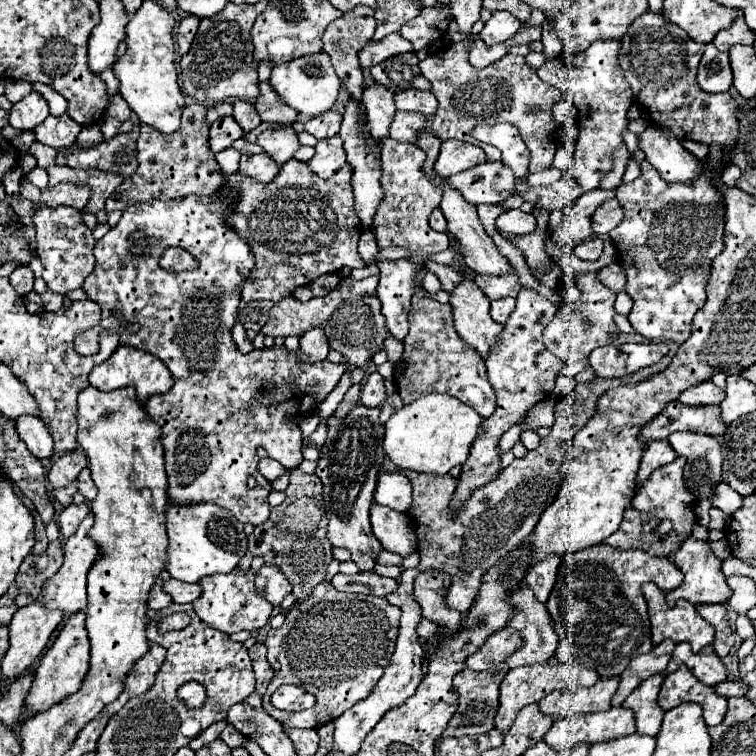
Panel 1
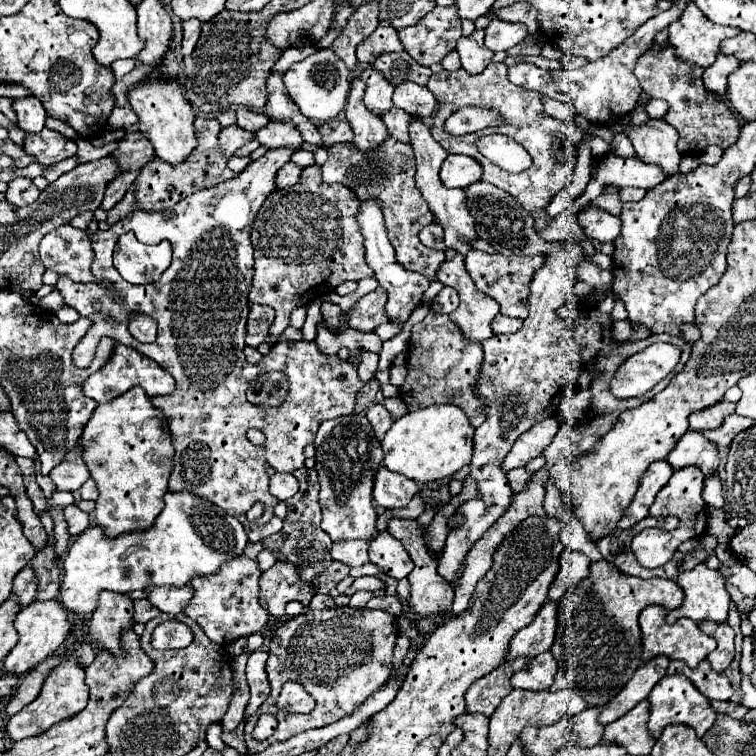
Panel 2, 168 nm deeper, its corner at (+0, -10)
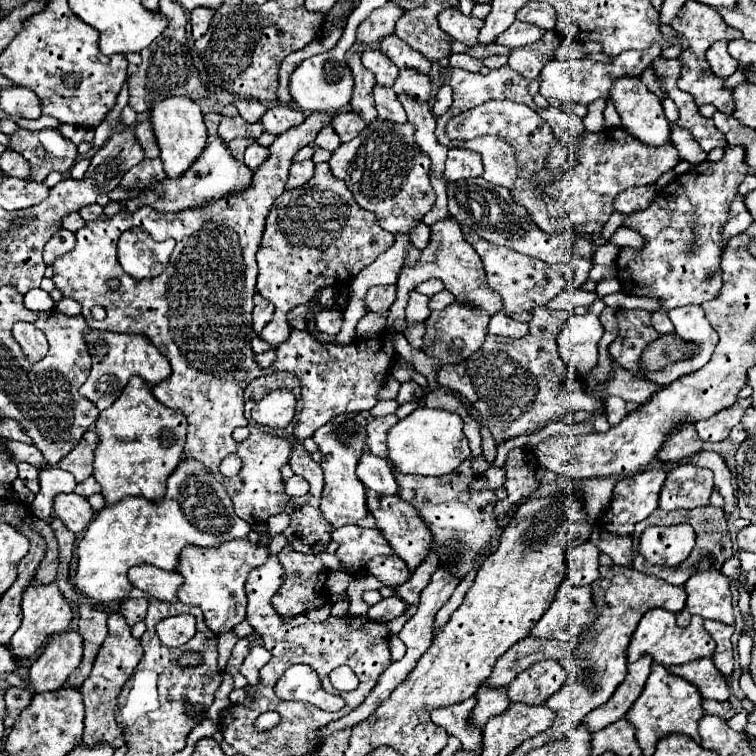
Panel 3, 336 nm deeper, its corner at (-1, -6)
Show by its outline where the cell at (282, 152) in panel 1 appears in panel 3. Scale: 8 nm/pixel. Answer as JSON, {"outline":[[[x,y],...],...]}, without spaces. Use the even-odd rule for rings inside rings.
{"outline":[[[273,106],[263,114],[261,124],[265,126],[265,130],[269,134],[279,136],[289,128],[299,126],[303,120],[305,120],[305,114],[301,110],[295,110],[295,108],[289,108],[289,106]]]}

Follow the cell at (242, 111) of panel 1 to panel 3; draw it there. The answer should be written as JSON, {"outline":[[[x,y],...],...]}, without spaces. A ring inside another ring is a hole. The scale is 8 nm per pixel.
{"outline":[[[237,98],[233,102],[239,110],[239,116],[245,120],[245,122],[259,122],[261,116],[267,112],[267,106],[261,104],[259,100],[253,100],[253,98]]]}

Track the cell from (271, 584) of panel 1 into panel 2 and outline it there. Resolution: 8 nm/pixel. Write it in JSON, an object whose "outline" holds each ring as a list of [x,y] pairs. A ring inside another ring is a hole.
{"outline":[[[276,562],[260,576],[260,606],[276,618],[284,616],[284,606],[288,602],[298,600],[308,606],[312,596],[312,584],[302,582],[296,566],[290,562]]]}

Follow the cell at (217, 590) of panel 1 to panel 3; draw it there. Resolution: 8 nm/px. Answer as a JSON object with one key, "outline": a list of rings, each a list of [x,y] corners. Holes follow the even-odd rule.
{"outline":[[[231,540],[221,546],[201,548],[201,546],[185,546],[179,554],[177,572],[183,576],[183,586],[177,598],[183,604],[195,604],[203,610],[207,626],[215,632],[229,632],[239,622],[245,620],[247,596],[245,596],[245,580],[249,572],[261,566],[267,560],[269,552],[265,546],[255,546],[249,540]]]}

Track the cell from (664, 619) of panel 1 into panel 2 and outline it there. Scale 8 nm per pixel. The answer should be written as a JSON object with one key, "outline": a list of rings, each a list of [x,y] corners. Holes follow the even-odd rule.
{"outline":[[[646,606],[640,612],[640,630],[642,630],[642,646],[644,646],[642,658],[644,660],[664,654],[672,660],[684,660],[690,668],[694,668],[716,648],[716,640],[702,634],[702,630],[698,628],[698,624],[694,620],[678,618],[678,622],[666,624],[666,608],[662,608],[662,606]]]}

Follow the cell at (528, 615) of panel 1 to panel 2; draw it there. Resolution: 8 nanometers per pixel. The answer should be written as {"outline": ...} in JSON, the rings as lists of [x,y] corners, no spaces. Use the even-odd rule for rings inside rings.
{"outline":[[[544,652],[530,660],[530,666],[526,670],[520,670],[510,678],[510,684],[514,688],[526,688],[526,690],[546,690],[550,688],[556,674],[556,660],[552,652]]]}

